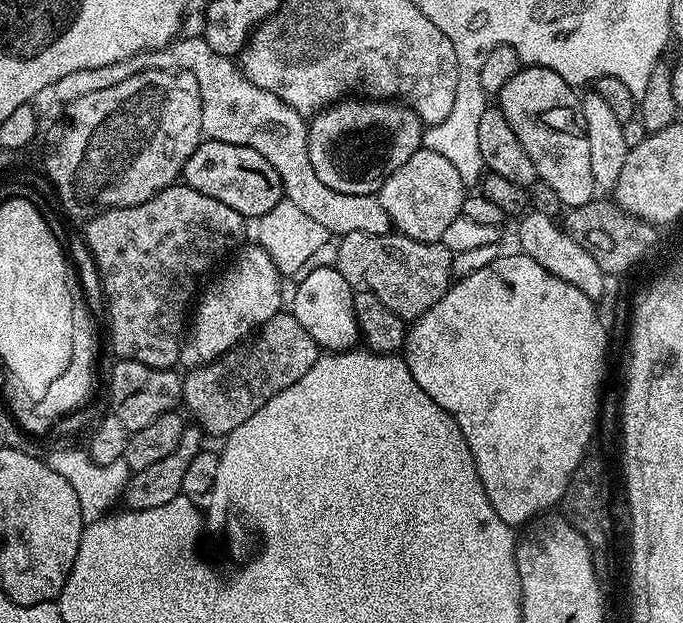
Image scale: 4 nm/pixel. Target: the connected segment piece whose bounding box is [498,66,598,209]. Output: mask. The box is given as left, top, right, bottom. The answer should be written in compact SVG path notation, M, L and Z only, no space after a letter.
M521 67L520 71L502 86L498 93L498 107L506 114L506 122L510 122L510 130L518 134L518 142L522 142L522 150L530 154L530 162L534 162L539 183L545 184L558 199L564 203L565 209L577 208L594 199L598 185L594 182L594 174L590 170L590 142L584 135L586 126L582 118L581 97L576 96L577 89L568 84L554 70L545 68Z

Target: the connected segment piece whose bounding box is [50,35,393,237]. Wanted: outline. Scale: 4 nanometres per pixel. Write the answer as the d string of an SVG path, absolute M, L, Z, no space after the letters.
M199 35L188 36L177 39L165 48L158 48L150 52L144 52L134 58L126 58L122 62L114 62L110 66L98 66L97 68L87 68L86 70L74 70L74 74L66 74L66 78L58 78L58 82L52 85L51 95L56 95L61 100L61 105L73 104L78 98L83 98L86 94L94 94L98 90L106 90L110 86L118 86L118 82L126 82L138 70L145 68L166 68L169 70L179 69L181 72L189 72L198 78L198 90L202 94L202 130L204 136L209 140L218 142L230 142L234 146L246 146L250 150L258 150L274 170L278 170L278 178L282 178L284 183L285 197L294 202L314 222L319 222L321 226L326 226L330 234L337 237L345 236L351 232L365 232L366 234L389 235L393 231L390 218L386 210L382 210L379 199L375 195L363 196L362 194L338 194L338 190L330 190L314 174L314 166L310 166L310 150L308 149L308 124L305 117L299 116L282 98L270 94L270 90L262 90L262 86L254 86L250 78L246 78L240 71L235 59L214 54L210 46Z

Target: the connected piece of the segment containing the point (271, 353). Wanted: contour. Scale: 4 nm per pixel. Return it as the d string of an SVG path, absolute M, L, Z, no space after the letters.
M281 310L247 340L241 340L218 359L191 369L188 376L183 377L183 407L188 407L187 415L192 415L197 420L193 421L209 437L227 437L229 432L242 426L250 414L262 410L270 398L286 390L286 386L294 386L294 382L298 382L298 378L314 366L321 354L320 345L310 338L310 334L306 334L298 318L294 318L291 311Z

